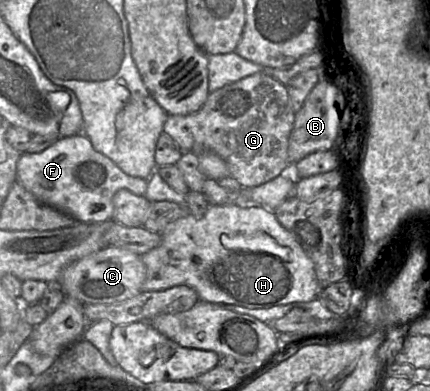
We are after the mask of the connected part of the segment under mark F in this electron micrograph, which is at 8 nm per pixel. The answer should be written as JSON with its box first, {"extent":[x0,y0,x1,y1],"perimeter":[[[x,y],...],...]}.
{"extent":[16,133,148,223],"perimeter":[[[83,133],[60,138],[40,153],[22,153],[17,163],[16,181],[40,202],[66,213],[78,222],[99,223],[111,220],[112,198],[120,189],[142,196],[148,180],[129,176],[112,160],[95,150]]]}

